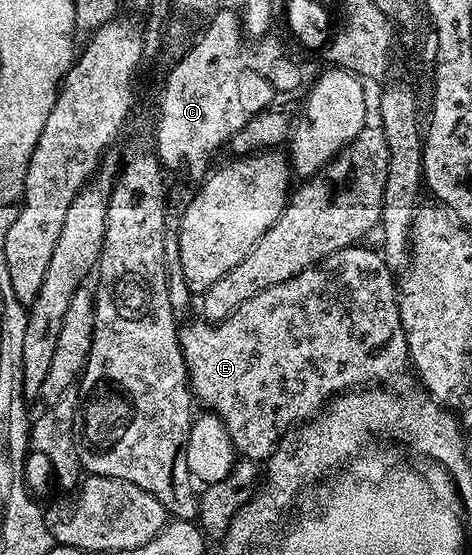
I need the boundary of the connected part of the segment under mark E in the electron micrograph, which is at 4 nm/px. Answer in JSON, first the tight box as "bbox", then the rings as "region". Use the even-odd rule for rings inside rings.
{"bbox":[178,244,410,463],"region":[[[366,244],[349,246],[332,256],[328,256],[316,266],[310,266],[304,272],[284,280],[280,284],[272,284],[270,288],[264,288],[262,292],[256,292],[252,300],[244,300],[233,314],[221,322],[208,322],[197,320],[183,325],[178,332],[178,342],[182,345],[182,355],[186,361],[186,377],[190,380],[190,388],[195,399],[203,402],[205,409],[211,414],[218,415],[230,434],[230,439],[235,451],[252,461],[261,463],[270,457],[278,441],[287,430],[305,423],[315,417],[333,399],[351,388],[366,388],[371,384],[390,384],[397,374],[408,370],[410,362],[410,349],[404,336],[404,328],[398,311],[398,292],[396,289],[396,278],[392,273],[386,259],[382,257],[377,249],[369,250]]]}

